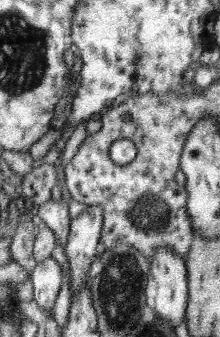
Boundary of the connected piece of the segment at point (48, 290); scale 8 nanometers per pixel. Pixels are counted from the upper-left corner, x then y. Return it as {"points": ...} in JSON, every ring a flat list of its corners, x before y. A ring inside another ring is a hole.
{"points":[[52,258,40,262,31,275,34,283,35,304,50,318,54,317,54,305,64,278,62,268]]}

